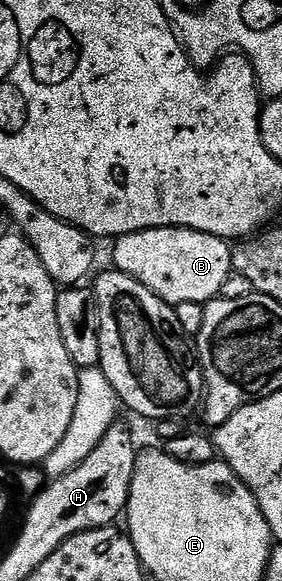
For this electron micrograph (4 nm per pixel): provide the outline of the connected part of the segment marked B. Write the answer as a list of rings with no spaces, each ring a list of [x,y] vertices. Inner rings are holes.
[[[145,229],[141,233],[128,233],[112,242],[113,261],[120,272],[126,273],[137,281],[142,281],[151,292],[159,295],[171,306],[179,303],[208,303],[220,294],[223,283],[233,268],[233,249],[223,237],[207,235],[194,229]]]

